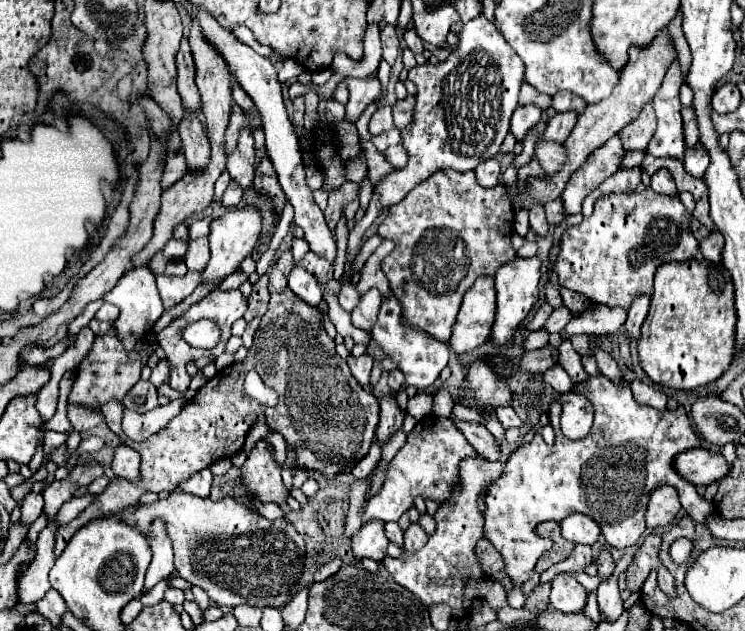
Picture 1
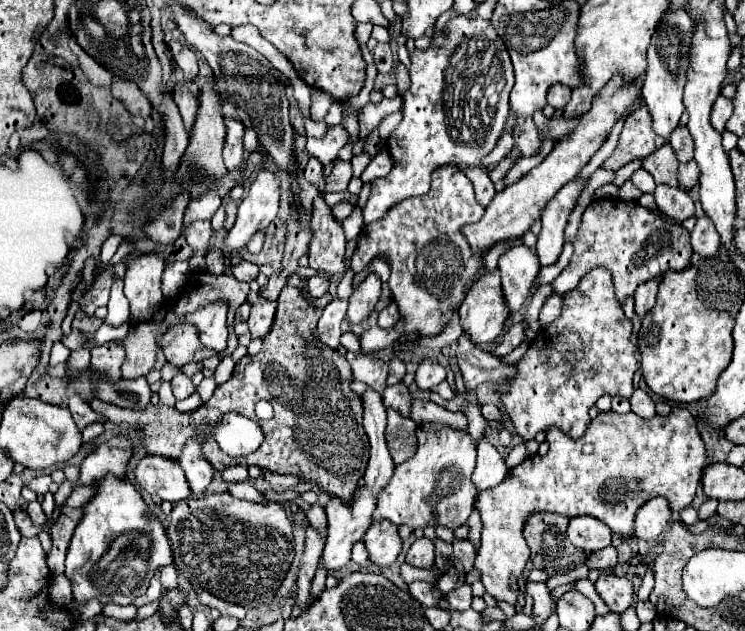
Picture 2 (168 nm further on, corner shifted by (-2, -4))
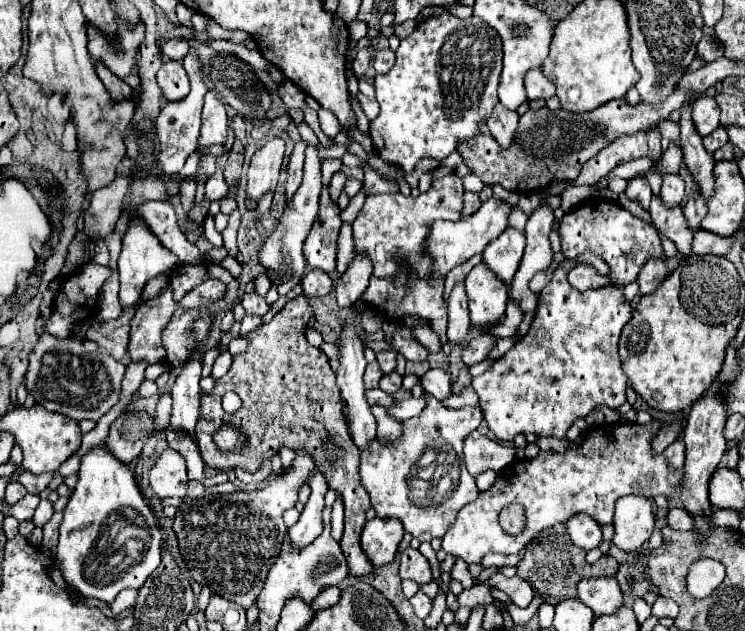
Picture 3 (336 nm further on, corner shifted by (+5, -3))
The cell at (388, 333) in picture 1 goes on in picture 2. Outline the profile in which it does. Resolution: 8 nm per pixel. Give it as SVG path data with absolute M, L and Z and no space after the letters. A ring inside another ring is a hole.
M423 359L417 367L417 373L415 373L415 383L421 391L431 391L431 387L439 385L445 379L447 379L445 367L433 359Z

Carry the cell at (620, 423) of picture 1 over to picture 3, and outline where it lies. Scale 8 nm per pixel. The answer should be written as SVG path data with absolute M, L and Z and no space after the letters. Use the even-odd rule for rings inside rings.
M660 422L650 424L600 424L588 428L578 440L570 442L564 454L540 452L534 460L516 460L506 466L492 488L478 494L476 502L464 506L456 514L456 522L442 538L442 550L464 562L480 562L488 552L518 554L540 530L566 522L574 514L588 514L598 524L610 524L614 502L620 496L636 494L654 498L656 494L670 496L680 486L684 476L684 442L676 440L662 454L652 456L652 438ZM518 502L524 506L526 526L520 534L510 536L498 524L498 514L504 506Z

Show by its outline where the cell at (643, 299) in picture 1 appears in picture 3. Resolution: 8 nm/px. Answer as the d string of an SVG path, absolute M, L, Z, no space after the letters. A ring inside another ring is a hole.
M650 258L640 274L638 274L638 284L640 284L640 294L650 294L656 290L656 286L666 278L668 268L666 268L666 260L664 258Z

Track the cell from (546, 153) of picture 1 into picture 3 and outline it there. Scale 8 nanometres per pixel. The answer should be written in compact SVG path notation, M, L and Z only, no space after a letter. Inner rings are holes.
M496 104L492 110L492 116L488 116L486 126L490 130L490 134L496 138L496 142L504 148L510 146L512 138L514 138L514 130L518 126L518 114Z

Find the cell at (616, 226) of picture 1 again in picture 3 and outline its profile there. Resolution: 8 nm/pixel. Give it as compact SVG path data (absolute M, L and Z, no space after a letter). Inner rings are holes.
M590 198L580 208L564 214L558 234L562 240L562 254L566 258L576 258L584 250L592 250L608 262L610 276L606 276L606 284L630 284L636 280L648 258L662 256L660 236L656 230L652 230L652 224L632 216L620 204L604 198Z

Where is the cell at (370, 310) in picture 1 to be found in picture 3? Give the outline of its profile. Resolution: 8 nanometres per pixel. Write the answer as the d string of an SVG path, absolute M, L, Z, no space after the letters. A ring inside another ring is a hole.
M354 254L346 272L336 280L334 292L340 308L350 308L360 300L362 292L368 288L368 280L372 276L372 262L368 262L366 254Z

